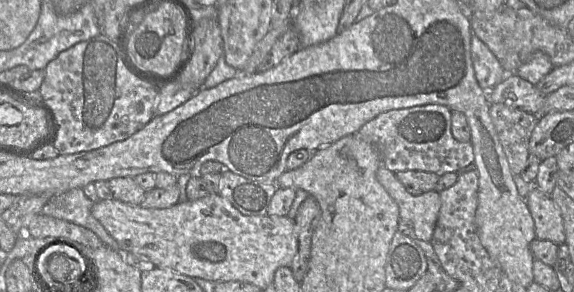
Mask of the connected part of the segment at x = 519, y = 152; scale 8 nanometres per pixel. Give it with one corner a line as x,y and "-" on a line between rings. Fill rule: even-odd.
495,103
490,116
513,175
520,175
529,157
529,141
539,119
528,112

